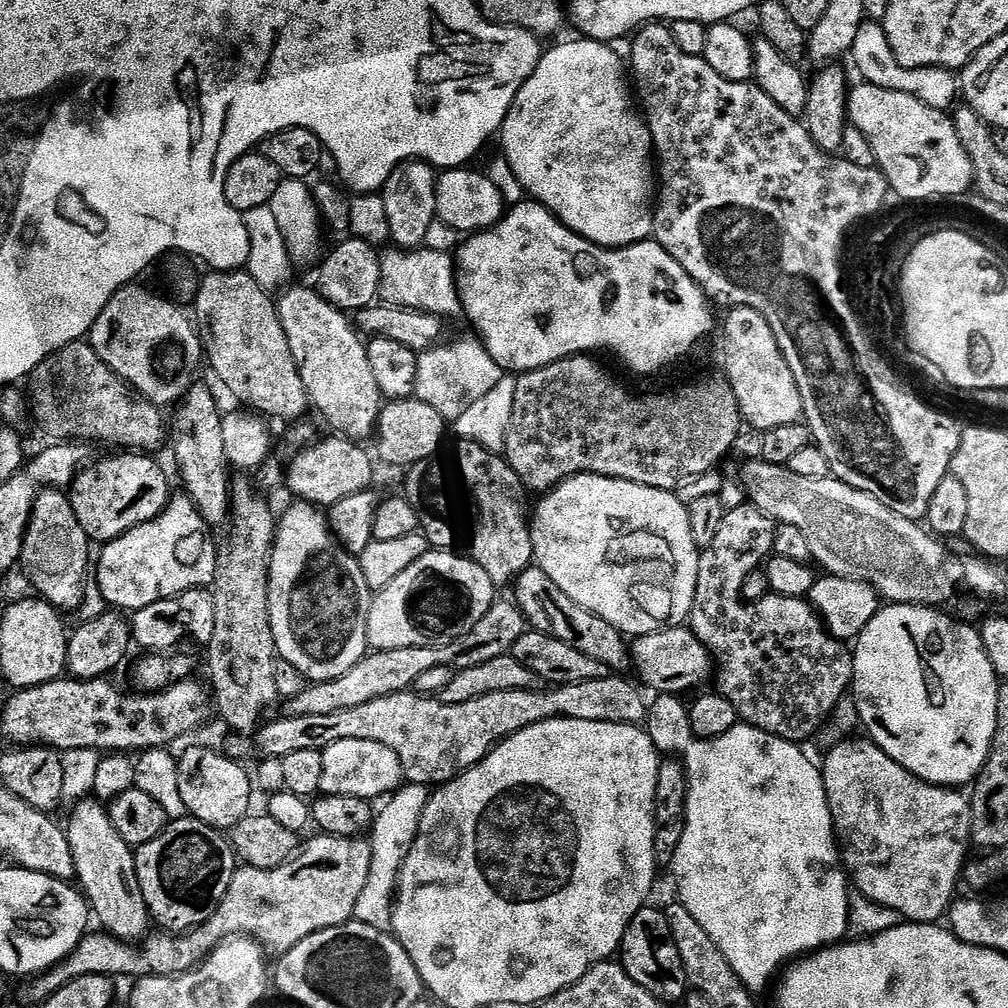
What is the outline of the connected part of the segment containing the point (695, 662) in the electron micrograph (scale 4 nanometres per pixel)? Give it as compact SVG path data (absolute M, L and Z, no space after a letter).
M691 627L664 628L660 632L651 632L635 637L631 641L632 659L635 671L653 688L656 694L685 694L691 688L704 684L708 675L714 672L714 656L701 642Z

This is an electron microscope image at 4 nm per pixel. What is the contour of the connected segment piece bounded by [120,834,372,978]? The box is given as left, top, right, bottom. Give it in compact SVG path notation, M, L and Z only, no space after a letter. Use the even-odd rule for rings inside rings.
M316 834L316 837L303 848L304 845L293 855L292 859L277 868L262 870L247 866L237 867L234 878L230 878L230 890L226 890L226 898L222 898L218 910L214 910L214 914L205 924L199 924L192 931L183 934L152 936L145 942L141 952L136 948L131 948L126 944L127 942L121 943L121 974L132 975L132 978L151 975L177 977L181 973L193 971L200 959L201 963L228 937L255 938L265 949L273 948L278 952L277 954L287 954L292 947L298 945L298 942L309 937L310 934L351 921L356 914L358 894L362 894L362 886L366 886L366 878L370 874L371 839L359 836L342 838Z

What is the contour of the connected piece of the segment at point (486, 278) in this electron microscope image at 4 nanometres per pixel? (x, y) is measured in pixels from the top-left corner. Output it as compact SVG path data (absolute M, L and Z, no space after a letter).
M531 198L507 209L500 223L469 235L455 253L463 315L476 327L475 335L505 373L523 374L581 354L609 348L636 376L649 373L647 243L625 248L600 248L571 232L544 205Z

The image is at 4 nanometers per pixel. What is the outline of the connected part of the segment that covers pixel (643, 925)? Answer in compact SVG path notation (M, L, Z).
M652 907L641 908L640 913L630 922L620 943L618 960L626 974L630 974L630 978L634 978L638 986L642 986L657 1000L683 1001L690 988L686 966L682 966L682 954L678 954L678 946L674 946L674 938L670 934L670 926L663 911L659 907Z

